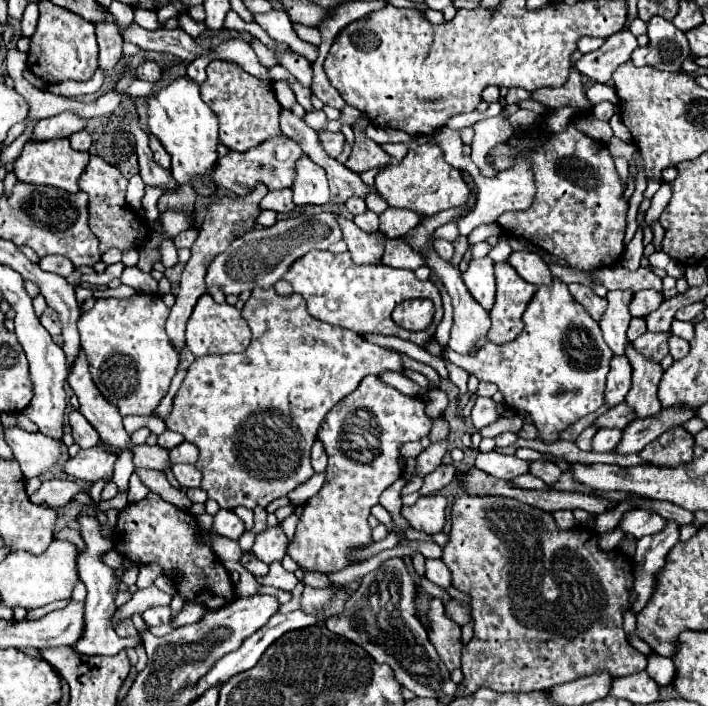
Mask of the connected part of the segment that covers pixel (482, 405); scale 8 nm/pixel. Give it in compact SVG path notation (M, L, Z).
M478 397L470 417L473 425L479 431L498 420L499 417L498 412L496 411L496 403L494 403L490 397Z

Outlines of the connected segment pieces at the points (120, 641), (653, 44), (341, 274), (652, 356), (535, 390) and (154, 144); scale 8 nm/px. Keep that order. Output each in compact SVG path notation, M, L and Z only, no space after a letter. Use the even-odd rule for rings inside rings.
M80 517L78 519L80 523L80 535L86 543L86 549L80 551L80 557L78 557L78 575L80 579L84 581L86 589L88 589L88 597L84 601L84 633L82 637L72 645L72 649L76 649L76 653L80 655L116 655L118 651L126 649L126 647L136 647L136 643L140 641L140 637L118 637L118 633L112 629L110 625L110 617L112 613L116 611L116 605L114 605L114 595L118 591L118 581L114 577L114 569L106 567L100 557L112 549L112 543L106 541L102 535L100 535L100 523L92 517Z
M652 17L648 21L648 39L650 43L646 47L638 47L632 53L632 63L636 67L652 65L660 71L680 71L682 61L690 57L684 31L662 17Z
M330 251L306 253L304 257L300 257L300 261L292 263L292 269L288 269L288 273L282 279L292 285L294 293L304 297L304 301L308 305L308 313L312 317L318 317L330 325L340 325L340 327L352 329L356 333L396 335L400 339L408 339L422 347L424 341L434 337L436 327L444 315L440 291L432 285L432 281L418 281L412 271L386 267L382 263L356 265L352 261L350 253L340 253L340 255L334 255ZM414 297L430 297L436 305L432 325L424 331L402 329L396 323L392 323L392 317L390 317L398 303L402 303L404 299L414 299Z
M646 331L642 337L638 337L632 347L636 349L636 353L648 357L650 361L660 363L666 355L668 355L668 335L670 333L650 333Z
M556 275L550 285L540 285L534 293L524 313L524 331L514 341L498 347L486 343L476 355L458 355L448 349L454 365L476 375L478 381L496 383L510 409L528 411L546 441L556 441L558 431L604 405L602 395L612 357L600 325L578 301L572 301L568 285Z
M150 137L150 149L154 153L154 161L164 167L164 169L170 169L170 157L166 153L166 149L160 145L160 141L156 137Z

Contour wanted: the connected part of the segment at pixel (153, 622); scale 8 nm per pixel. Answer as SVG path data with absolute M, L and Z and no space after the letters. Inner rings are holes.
M154 607L142 613L142 619L148 623L148 627L164 625L170 621L170 607Z

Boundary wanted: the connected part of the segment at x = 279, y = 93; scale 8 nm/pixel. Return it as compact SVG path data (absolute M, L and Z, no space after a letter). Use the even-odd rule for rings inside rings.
M276 81L274 93L276 93L276 99L280 101L280 105L284 105L284 109L292 109L292 106L296 103L294 91L292 91L288 81Z

